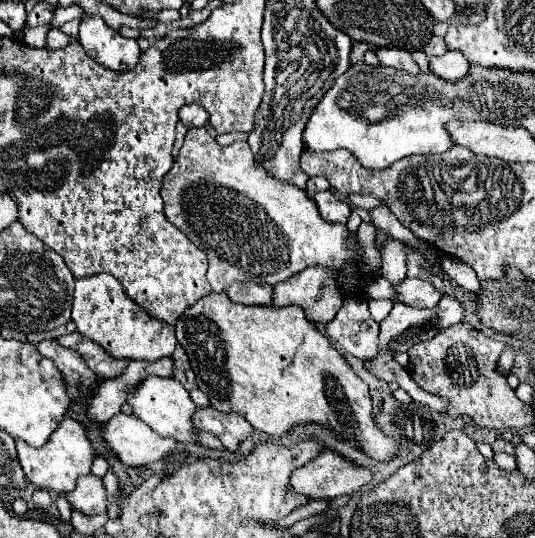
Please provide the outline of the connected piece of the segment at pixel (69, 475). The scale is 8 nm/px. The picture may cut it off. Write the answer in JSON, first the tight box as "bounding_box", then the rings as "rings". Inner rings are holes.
{"bounding_box":[16,417,94,493],"rings":[[[64,417],[58,423],[58,427],[54,429],[54,433],[50,435],[50,439],[44,447],[34,449],[34,447],[26,445],[26,441],[16,439],[16,451],[18,451],[18,459],[22,463],[28,483],[32,483],[38,489],[48,489],[48,491],[56,491],[56,493],[72,491],[76,479],[80,475],[88,475],[92,461],[94,461],[94,449],[86,437],[84,425],[80,425],[78,421],[74,421],[70,417]]]}

